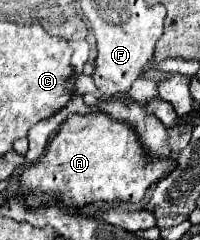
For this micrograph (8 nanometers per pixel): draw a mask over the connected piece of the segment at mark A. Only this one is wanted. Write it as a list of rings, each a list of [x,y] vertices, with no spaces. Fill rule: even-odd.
[[[105,112],[69,116],[59,132],[49,140],[45,154],[21,170],[21,184],[37,184],[33,198],[57,198],[67,208],[83,208],[95,202],[139,204],[145,190],[173,170],[171,158],[141,158],[137,134],[129,124],[111,120]]]

